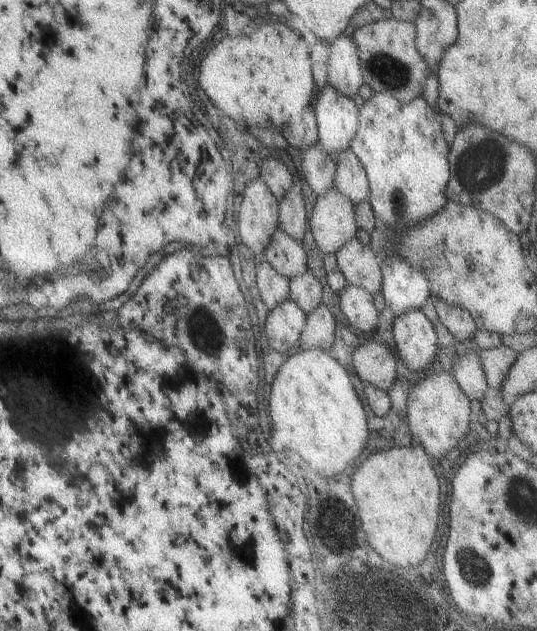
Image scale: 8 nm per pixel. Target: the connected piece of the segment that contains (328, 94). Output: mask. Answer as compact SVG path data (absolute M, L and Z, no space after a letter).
M325 84L317 89L310 107L317 126L316 142L319 146L332 156L349 148L358 124L353 99Z

